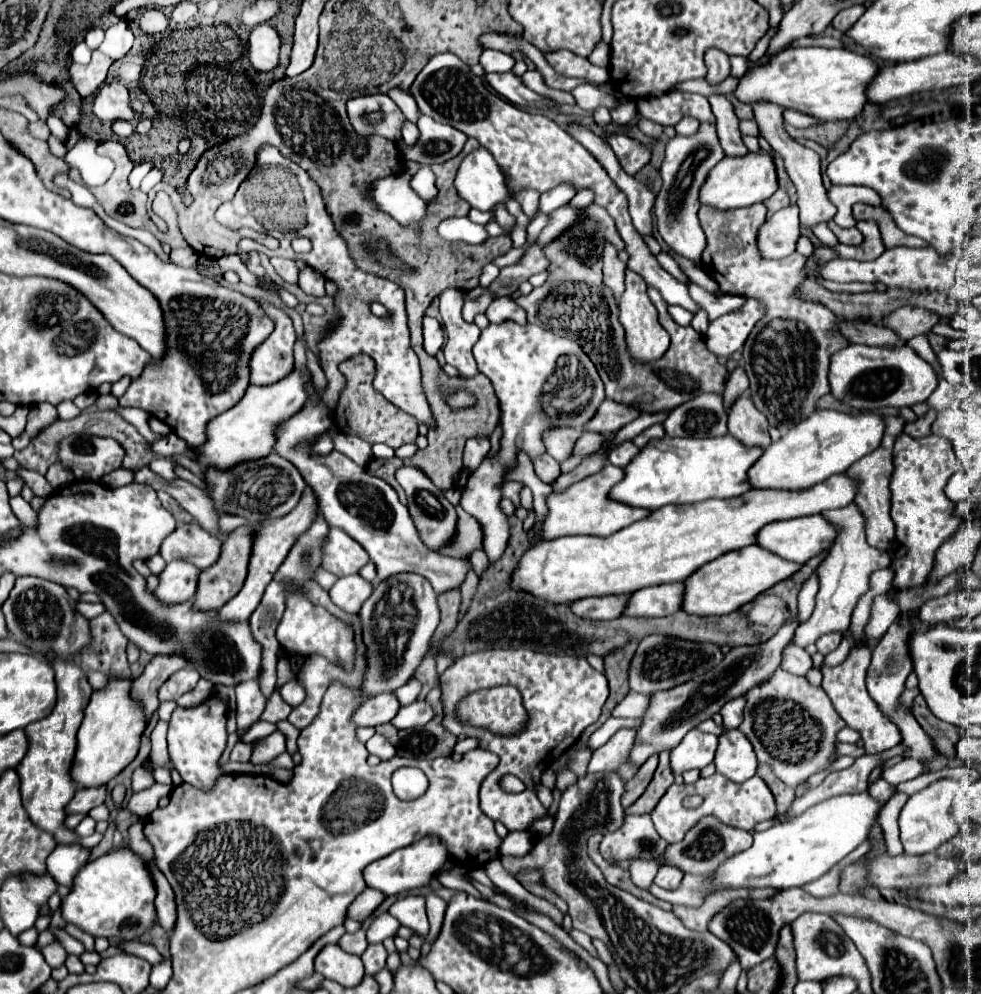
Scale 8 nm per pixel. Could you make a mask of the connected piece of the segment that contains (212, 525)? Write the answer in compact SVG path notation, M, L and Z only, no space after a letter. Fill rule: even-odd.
M141 468L139 472L135 472L135 480L137 484L147 484L159 492L165 490L167 494L171 494L193 518L195 522L199 522L207 532L211 534L219 534L221 526L219 526L219 512L215 510L215 502L211 502L211 496L205 490L199 490L197 486L193 486L191 482L185 480L175 480L175 482L165 482L163 478L159 478L157 474L153 474L149 468Z

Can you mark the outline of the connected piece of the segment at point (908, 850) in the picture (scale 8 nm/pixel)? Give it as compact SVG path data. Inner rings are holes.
M939 780L929 784L921 792L909 796L907 804L899 814L899 830L901 830L901 842L905 854L919 856L919 854L935 852L943 842L951 840L957 834L957 824L949 814L949 806L957 788L959 788L957 780Z

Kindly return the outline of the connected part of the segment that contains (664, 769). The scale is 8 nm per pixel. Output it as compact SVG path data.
M669 750L659 754L659 766L655 770L655 776L651 780L651 784L647 786L647 790L643 792L643 796L629 808L625 808L625 814L645 814L645 812L653 812L653 808L657 806L657 802L661 800L661 796L667 792L667 788L675 782L675 774L671 770L669 764Z

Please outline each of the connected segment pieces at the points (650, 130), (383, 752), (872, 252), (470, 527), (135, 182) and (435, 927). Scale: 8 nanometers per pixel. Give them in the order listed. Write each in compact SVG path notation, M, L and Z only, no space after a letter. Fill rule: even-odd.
M639 118L637 128L639 128L643 134L651 136L651 138L653 138L653 136L661 136L661 134L663 134L663 126L661 126L661 124L655 124L655 122L647 120L647 118Z
M375 734L369 742L367 742L367 750L369 754L375 754L379 756L381 760L391 760L393 756L397 756L397 750L395 746L391 746L391 742L387 742L387 738Z
M858 222L857 229L863 234L863 242L857 246L837 244L835 250L843 258L855 258L855 260L875 260L885 252L885 246L879 236L879 228L875 222Z
M457 506L459 522L457 522L457 534L453 538L453 544L443 548L441 554L453 556L453 558L467 558L475 548L481 548L481 526L475 522L473 516L469 516L463 508Z
M147 160L143 164L135 165L128 178L130 186L136 189L139 188L142 179L152 168L153 164Z
M435 894L427 896L427 916L429 916L429 924L431 924L431 930L429 930L429 936L427 936L429 944L433 944L435 938L439 936L439 930L443 926L443 918L445 918L445 908L447 908L445 900L441 900Z

